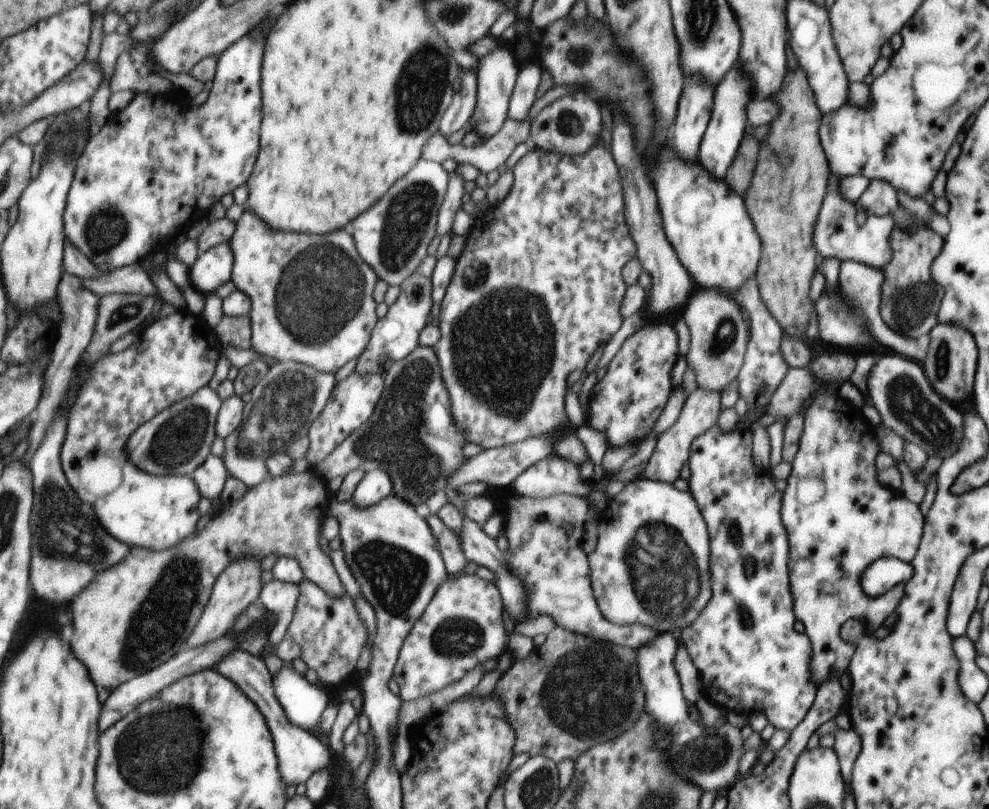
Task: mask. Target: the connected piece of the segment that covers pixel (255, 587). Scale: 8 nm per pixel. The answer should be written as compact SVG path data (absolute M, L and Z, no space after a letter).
M241 558L241 560L235 560L235 563L231 564L229 568L218 578L218 582L215 583L211 600L203 613L202 619L199 620L197 628L193 631L191 638L189 639L189 645L186 648L200 647L204 644L215 642L219 640L223 635L226 635L233 624L239 620L239 616L243 616L247 611L247 608L251 607L251 604L259 602L262 594L262 588L264 587L260 566L261 560L257 558Z

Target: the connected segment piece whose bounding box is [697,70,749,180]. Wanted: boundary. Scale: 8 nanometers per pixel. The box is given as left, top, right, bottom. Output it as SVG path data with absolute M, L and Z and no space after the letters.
M735 70L731 72L731 76L727 76L727 84L723 84L723 88L715 88L715 98L713 98L713 112L711 112L711 120L707 124L707 130L703 134L703 140L699 144L697 150L697 160L701 164L701 168L711 174L715 180L723 180L725 172L729 168L729 164L733 162L741 136L743 136L743 124L745 124L745 104L749 102L749 90L745 84L745 76Z

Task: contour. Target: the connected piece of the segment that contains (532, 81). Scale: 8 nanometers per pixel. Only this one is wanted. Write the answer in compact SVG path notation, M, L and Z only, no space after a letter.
M535 61L527 63L518 69L511 96L508 100L506 118L511 120L525 120L537 92L541 76L540 68Z

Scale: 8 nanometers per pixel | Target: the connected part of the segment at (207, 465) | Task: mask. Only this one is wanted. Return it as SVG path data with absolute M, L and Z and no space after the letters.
M211 453L205 463L201 464L192 475L199 485L202 496L209 501L217 500L225 488L227 478L231 476L225 462Z

